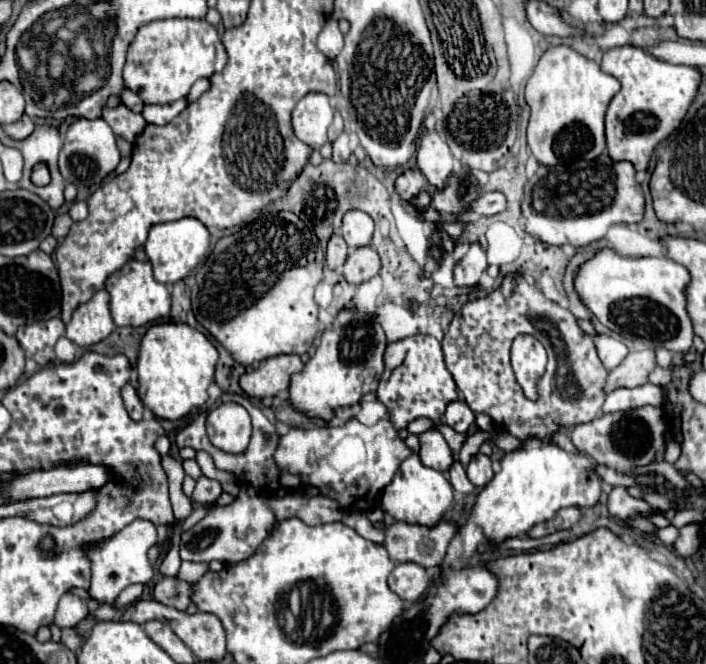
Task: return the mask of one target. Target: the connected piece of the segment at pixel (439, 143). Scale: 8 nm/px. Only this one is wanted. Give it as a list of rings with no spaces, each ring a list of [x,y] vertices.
[[[430,131],[420,137],[416,165],[432,185],[436,185],[438,189],[446,185],[446,179],[454,169],[454,157],[446,141],[436,131]]]

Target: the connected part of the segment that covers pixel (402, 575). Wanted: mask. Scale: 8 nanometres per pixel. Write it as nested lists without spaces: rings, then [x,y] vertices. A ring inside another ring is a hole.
[[[400,563],[390,573],[390,589],[404,601],[418,601],[430,585],[430,575],[422,565]]]

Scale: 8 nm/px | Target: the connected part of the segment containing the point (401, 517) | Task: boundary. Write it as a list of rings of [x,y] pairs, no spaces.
[[[408,435],[404,439],[404,443],[408,445],[410,455],[402,461],[392,483],[388,487],[384,487],[384,491],[380,495],[380,509],[384,513],[388,513],[390,517],[394,517],[396,521],[434,525],[440,521],[442,513],[452,503],[452,485],[448,483],[448,479],[444,477],[442,471],[436,471],[436,469],[422,465],[420,455],[418,455],[420,453],[418,435]]]

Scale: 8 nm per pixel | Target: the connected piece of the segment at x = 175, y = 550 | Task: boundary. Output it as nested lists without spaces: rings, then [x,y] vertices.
[[[175,524],[172,529],[171,545],[167,553],[162,557],[160,564],[160,573],[163,576],[177,577],[181,565],[181,558],[179,556],[179,544],[182,534],[182,528]]]

